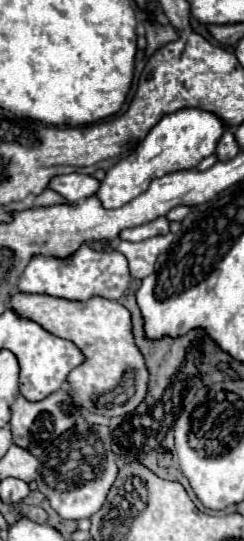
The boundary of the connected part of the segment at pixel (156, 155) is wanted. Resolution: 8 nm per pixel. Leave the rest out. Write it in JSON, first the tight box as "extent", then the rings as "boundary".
{"extent":[98,108,226,206],"boundary":[[[182,108],[174,114],[164,116],[128,158],[120,160],[106,172],[106,178],[102,180],[98,190],[98,198],[102,198],[104,206],[124,206],[126,202],[142,194],[142,190],[146,190],[150,178],[160,178],[162,174],[174,170],[196,168],[202,158],[214,154],[224,130],[226,124],[220,116],[200,108]]]}

